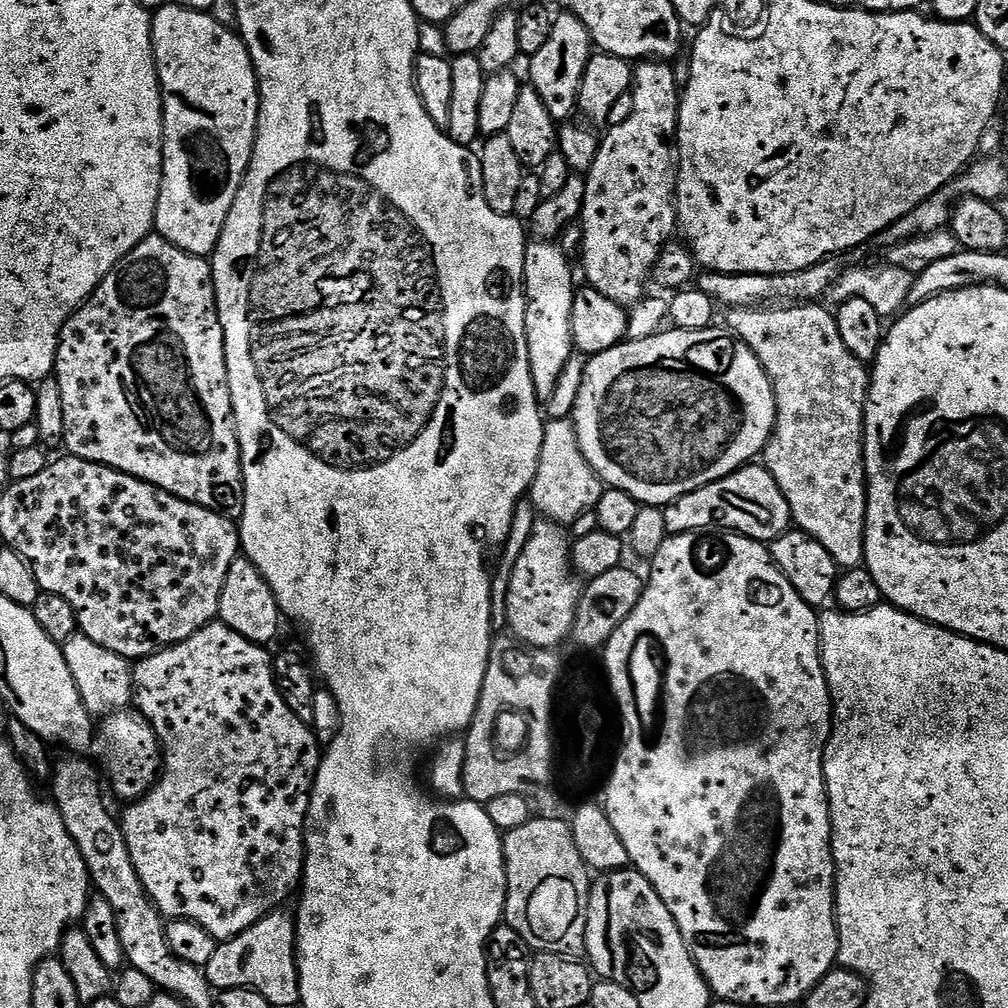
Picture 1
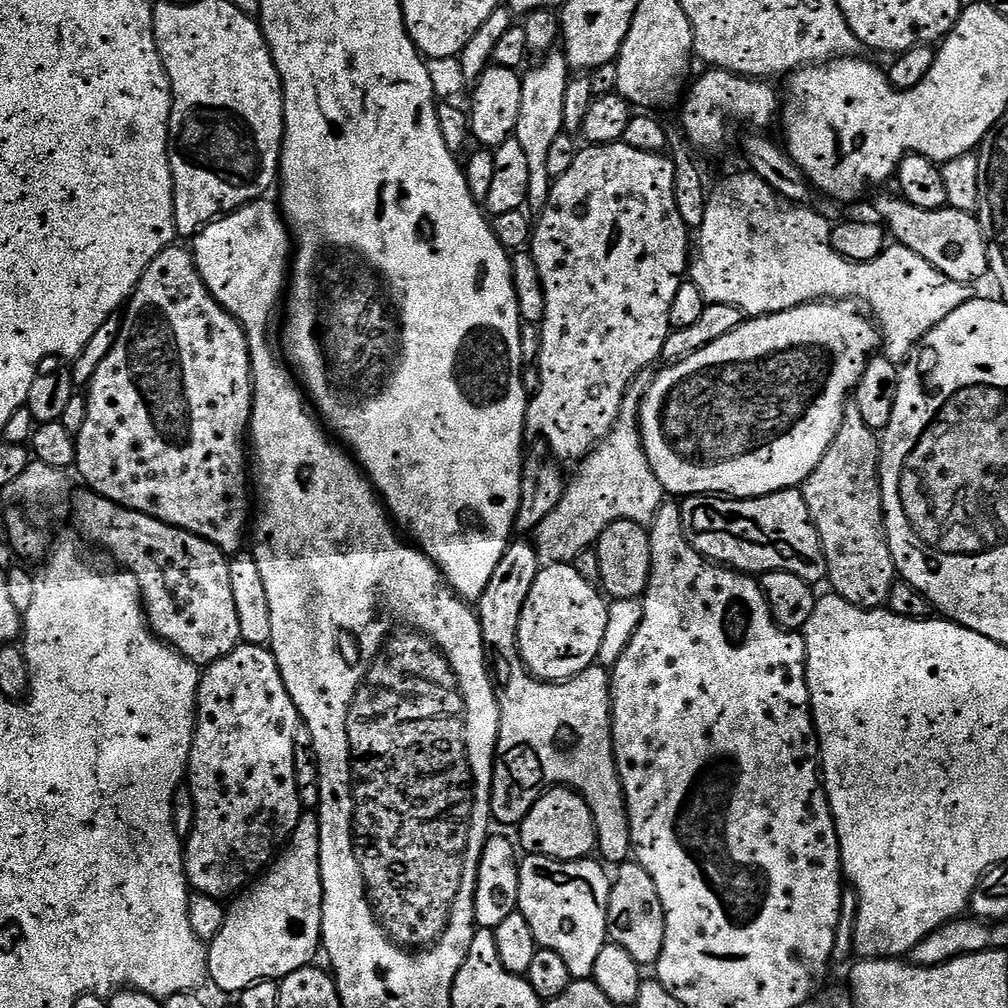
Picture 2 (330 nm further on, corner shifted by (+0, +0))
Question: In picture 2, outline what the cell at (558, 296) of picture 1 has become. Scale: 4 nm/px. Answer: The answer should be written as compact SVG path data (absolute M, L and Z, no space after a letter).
M560 50L549 52L537 64L540 65L532 69L529 67L522 76L524 81L522 110L518 114L518 126L514 133L514 139L518 142L518 146L522 146L522 151L526 153L526 159L530 161L530 190L528 191L527 207L533 213L539 214L544 211L548 195L552 193L554 182L550 178L550 174L546 174L546 162L548 162L550 146L553 144L554 138L558 138L564 132L562 105L566 99L570 69L568 59Z

